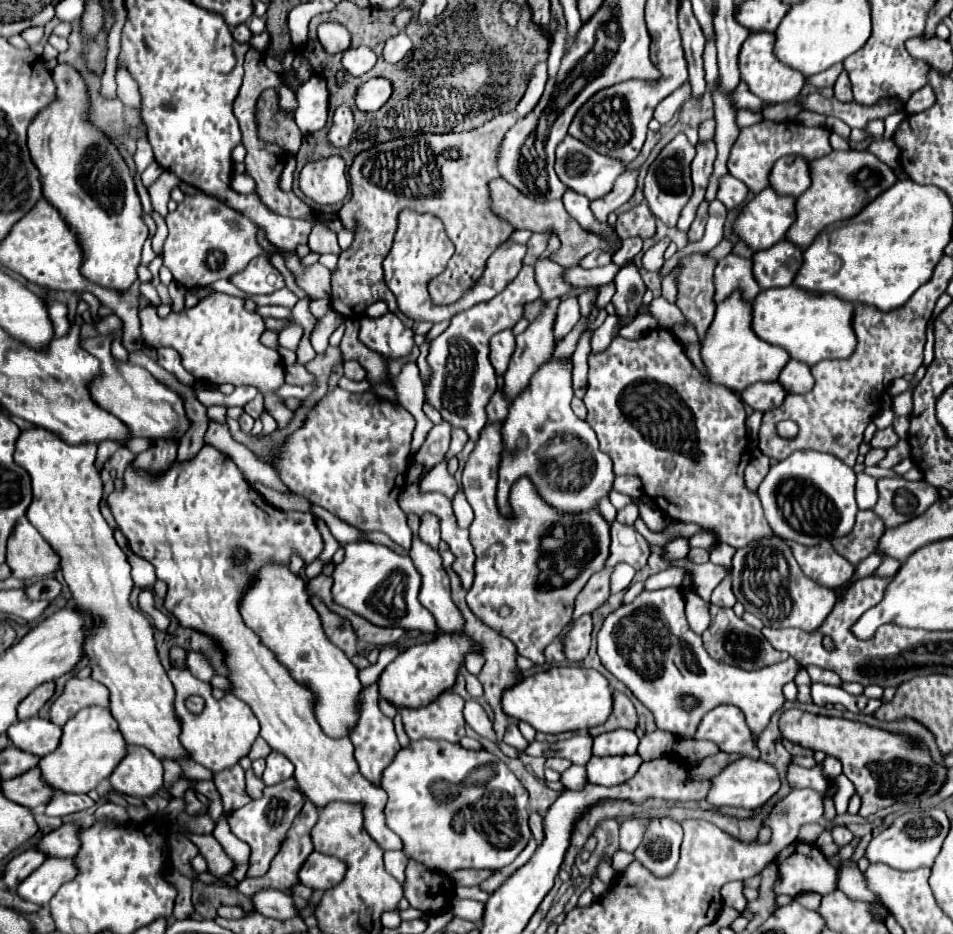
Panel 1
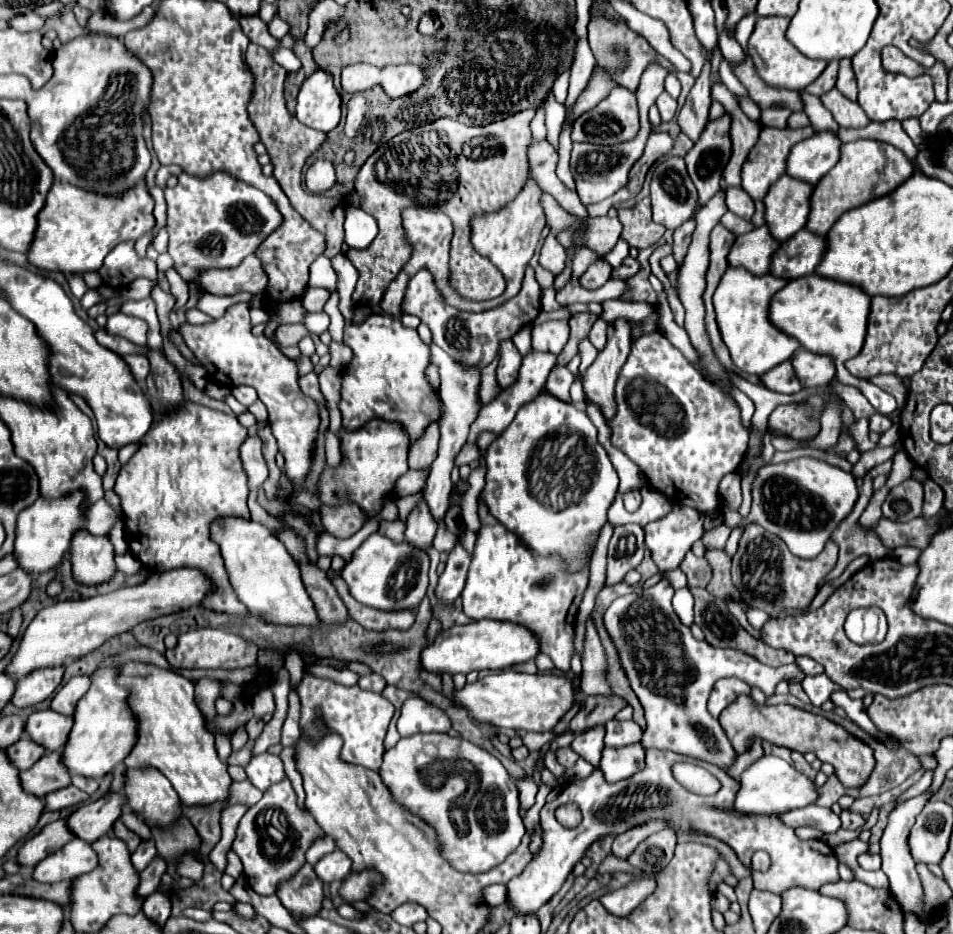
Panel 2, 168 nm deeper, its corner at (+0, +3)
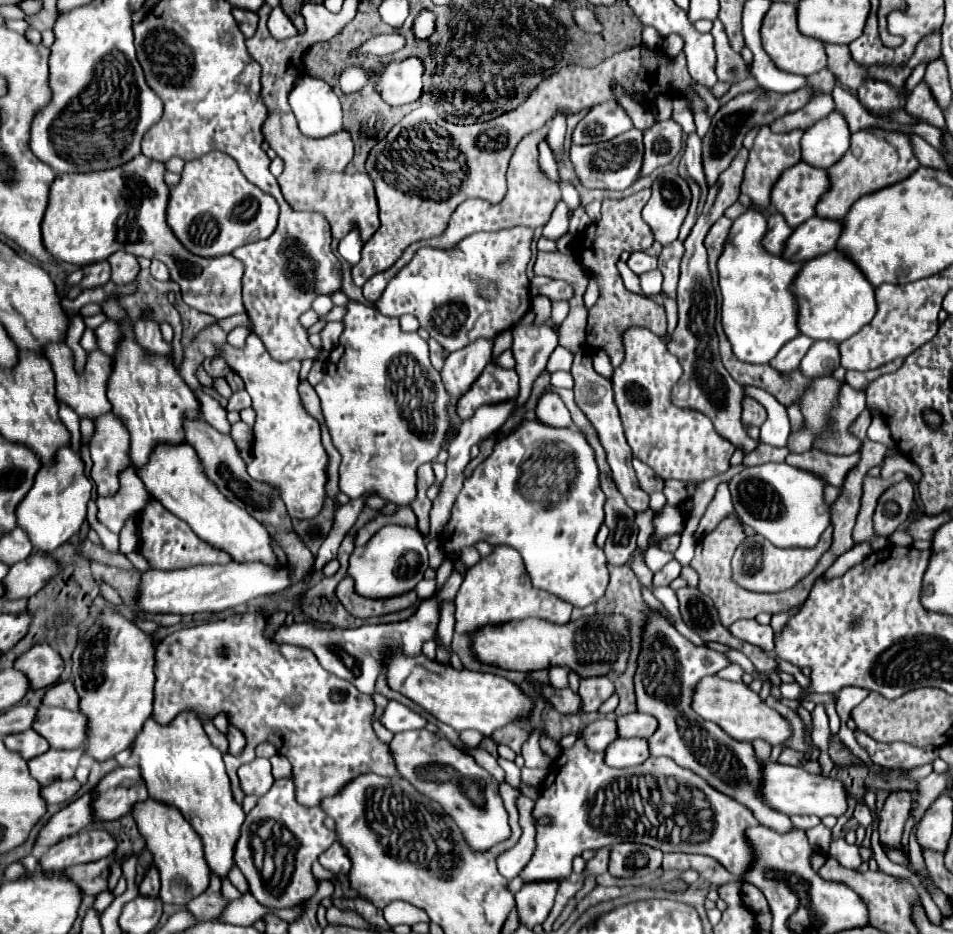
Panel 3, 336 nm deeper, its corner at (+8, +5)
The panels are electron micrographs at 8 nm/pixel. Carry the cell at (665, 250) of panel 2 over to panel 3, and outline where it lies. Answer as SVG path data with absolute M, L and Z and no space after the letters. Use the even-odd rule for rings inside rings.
M663 171L651 185L651 199L643 207L643 219L651 227L655 241L667 245L677 239L687 217L691 191L687 183L671 171Z

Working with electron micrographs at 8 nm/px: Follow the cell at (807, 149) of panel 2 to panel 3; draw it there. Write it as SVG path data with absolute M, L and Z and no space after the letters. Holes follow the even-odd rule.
M831 111L827 117L811 125L801 137L801 161L819 169L831 167L849 149L851 131L839 111Z

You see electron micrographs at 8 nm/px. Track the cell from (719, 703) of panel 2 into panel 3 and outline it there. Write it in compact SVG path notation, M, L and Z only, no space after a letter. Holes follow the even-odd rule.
M729 665L729 667L725 667L723 671L719 671L717 677L721 677L721 679L731 679L731 681L741 681L743 669L741 669L739 665Z

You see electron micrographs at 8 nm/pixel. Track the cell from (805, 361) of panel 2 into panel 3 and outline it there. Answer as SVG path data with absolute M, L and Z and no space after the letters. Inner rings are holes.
M815 341L801 359L799 371L807 379L815 379L833 373L835 367L839 367L839 345L833 345L831 341Z

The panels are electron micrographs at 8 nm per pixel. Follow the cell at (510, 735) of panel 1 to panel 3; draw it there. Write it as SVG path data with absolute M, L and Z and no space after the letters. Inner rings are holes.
M465 730L460 733L461 741L463 741L464 745L469 747L478 746L484 738L484 735L473 730Z

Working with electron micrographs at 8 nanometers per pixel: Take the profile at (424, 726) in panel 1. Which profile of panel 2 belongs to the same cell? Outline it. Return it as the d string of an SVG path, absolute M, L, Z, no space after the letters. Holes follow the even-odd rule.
M409 697L401 707L401 717L397 721L397 731L401 737L409 737L415 733L447 733L451 729L449 717L425 703L421 697Z

